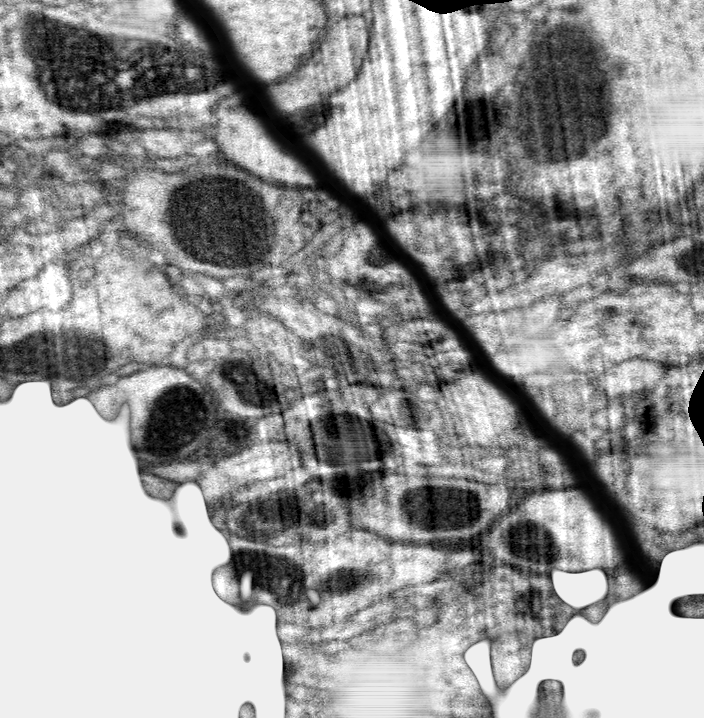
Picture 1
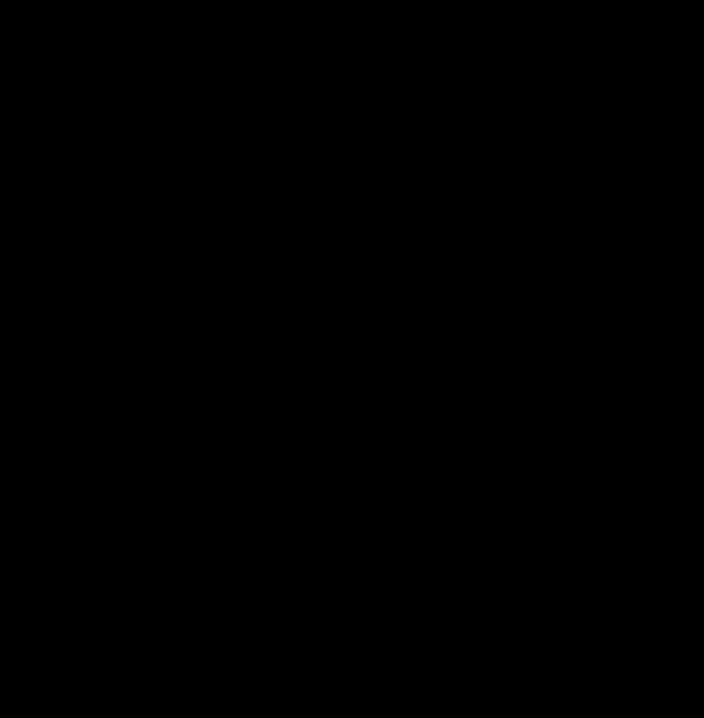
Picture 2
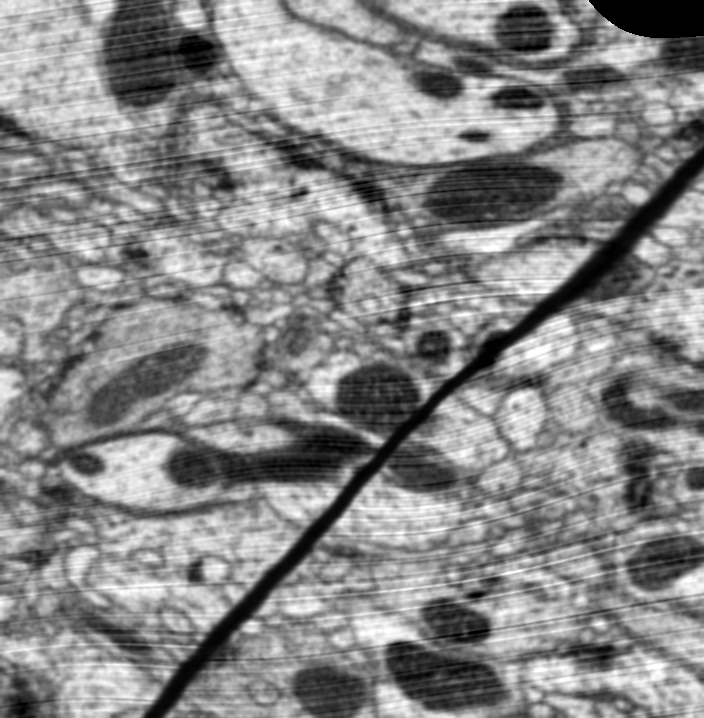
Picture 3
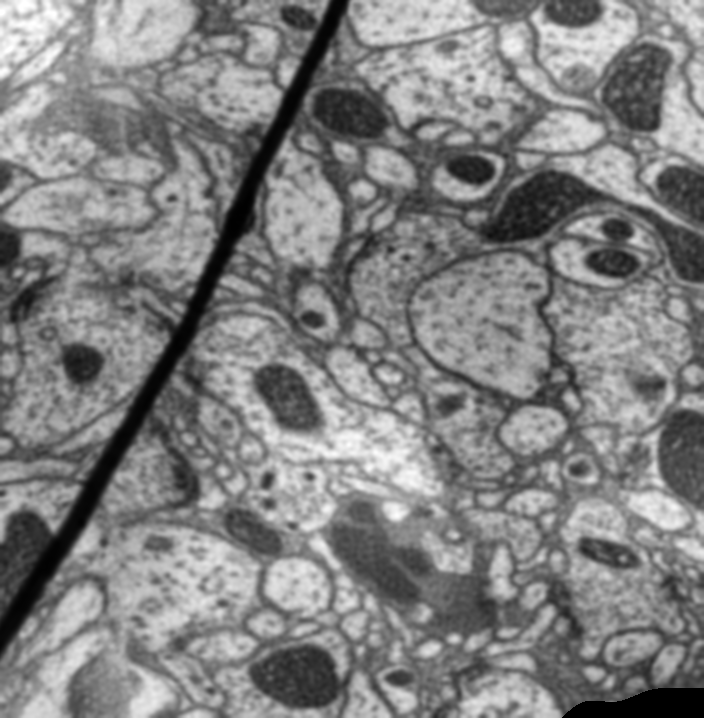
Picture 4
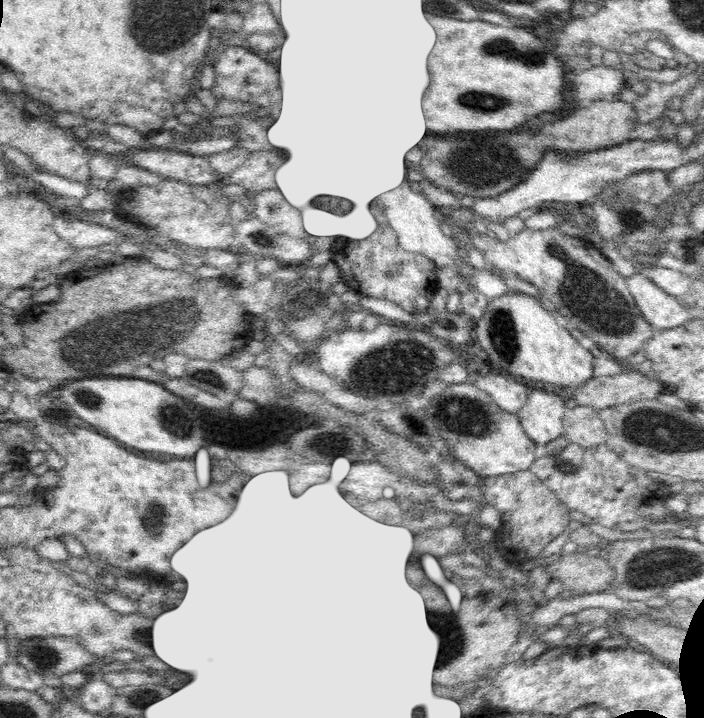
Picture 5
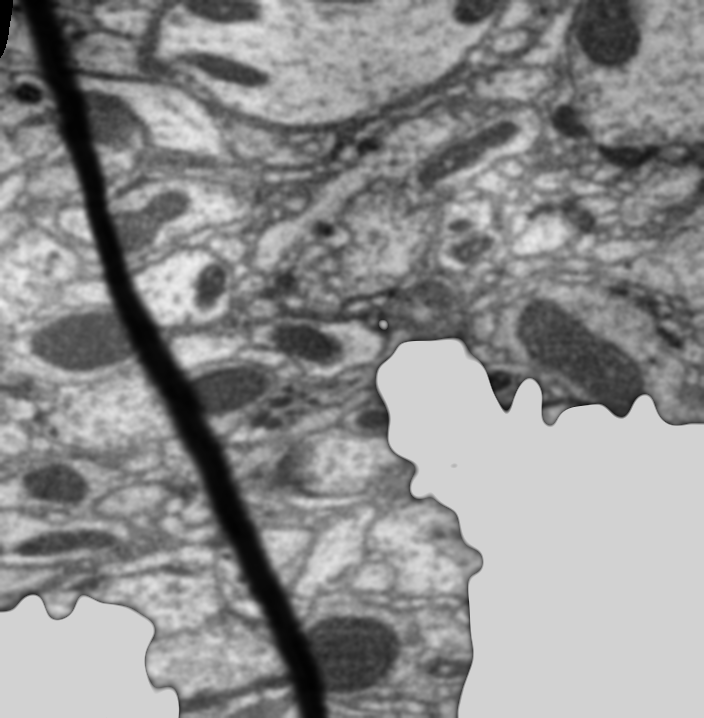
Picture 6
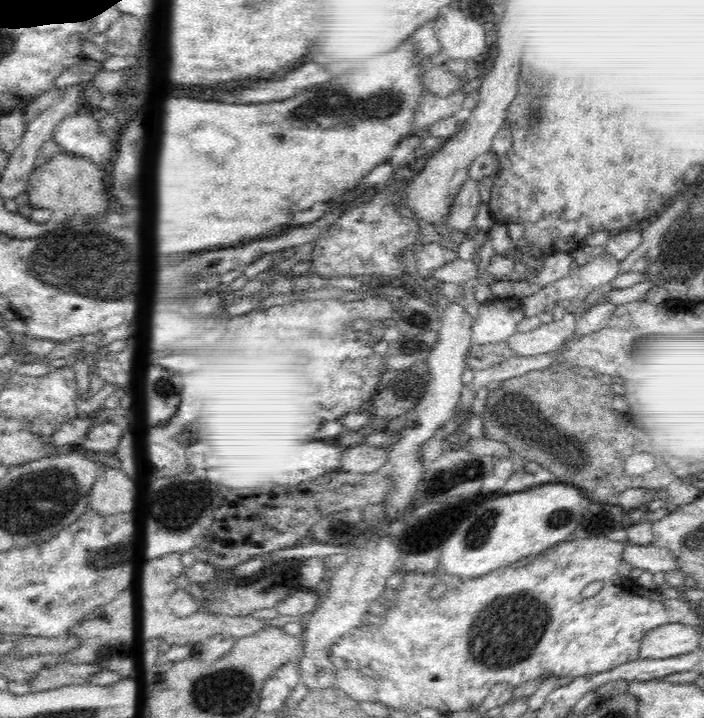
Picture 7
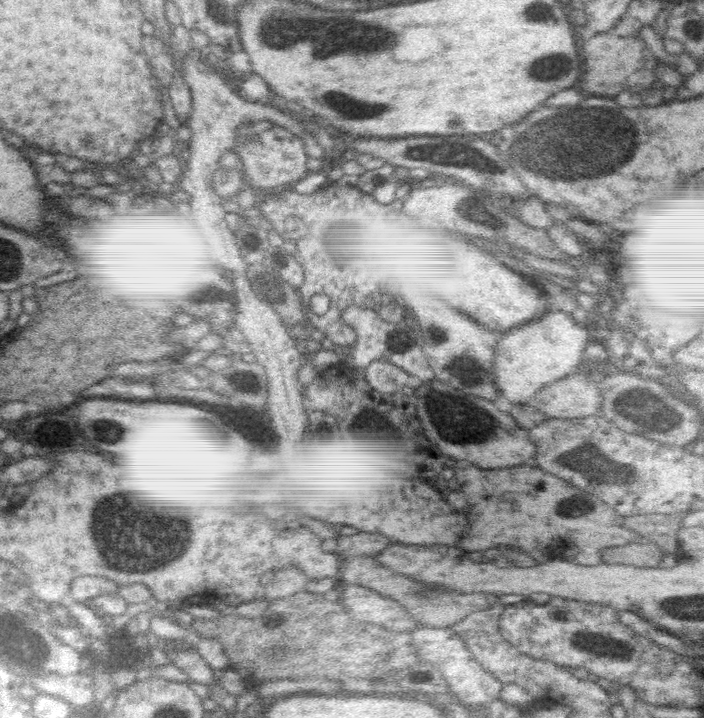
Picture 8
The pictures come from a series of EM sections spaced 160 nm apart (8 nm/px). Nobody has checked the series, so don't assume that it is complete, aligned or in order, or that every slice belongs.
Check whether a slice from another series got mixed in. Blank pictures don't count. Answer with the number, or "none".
4

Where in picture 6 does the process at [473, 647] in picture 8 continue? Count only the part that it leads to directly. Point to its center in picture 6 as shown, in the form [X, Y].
[187, 671]

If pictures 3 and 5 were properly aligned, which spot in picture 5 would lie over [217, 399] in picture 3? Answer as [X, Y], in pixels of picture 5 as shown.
[201, 365]

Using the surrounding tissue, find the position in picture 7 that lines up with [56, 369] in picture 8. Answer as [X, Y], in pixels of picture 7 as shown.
[586, 456]

